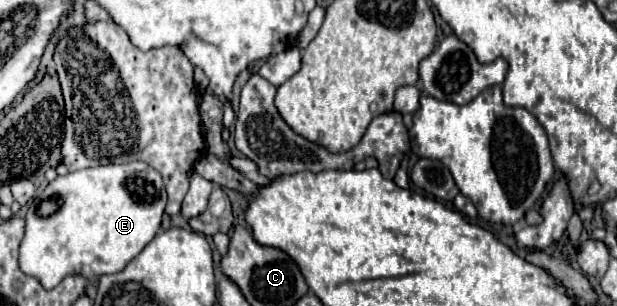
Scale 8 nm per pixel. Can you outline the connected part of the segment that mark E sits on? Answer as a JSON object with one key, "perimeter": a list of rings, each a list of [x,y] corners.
{"perimeter":[[[142,161],[122,165],[102,165],[58,175],[48,187],[28,203],[26,233],[20,243],[20,269],[40,281],[44,289],[56,287],[66,275],[96,279],[106,273],[118,273],[134,259],[160,229],[166,207],[166,191],[158,171]]]}

